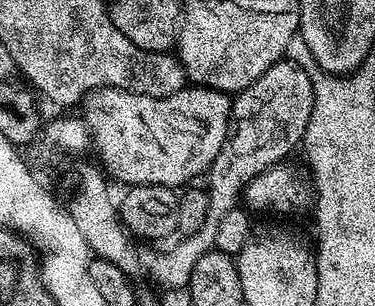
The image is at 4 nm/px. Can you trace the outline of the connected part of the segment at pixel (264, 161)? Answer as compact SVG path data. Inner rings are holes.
M285 58L272 65L264 74L260 74L260 78L252 82L252 86L233 97L230 135L208 169L208 218L204 226L196 230L196 234L182 236L179 244L171 243L167 252L160 253L151 262L150 276L160 287L180 290L187 287L196 262L199 262L206 252L215 249L220 218L224 218L228 210L239 207L246 187L265 168L283 163L289 157L286 155L301 145L308 118L312 114L313 101L312 82L308 74Z

